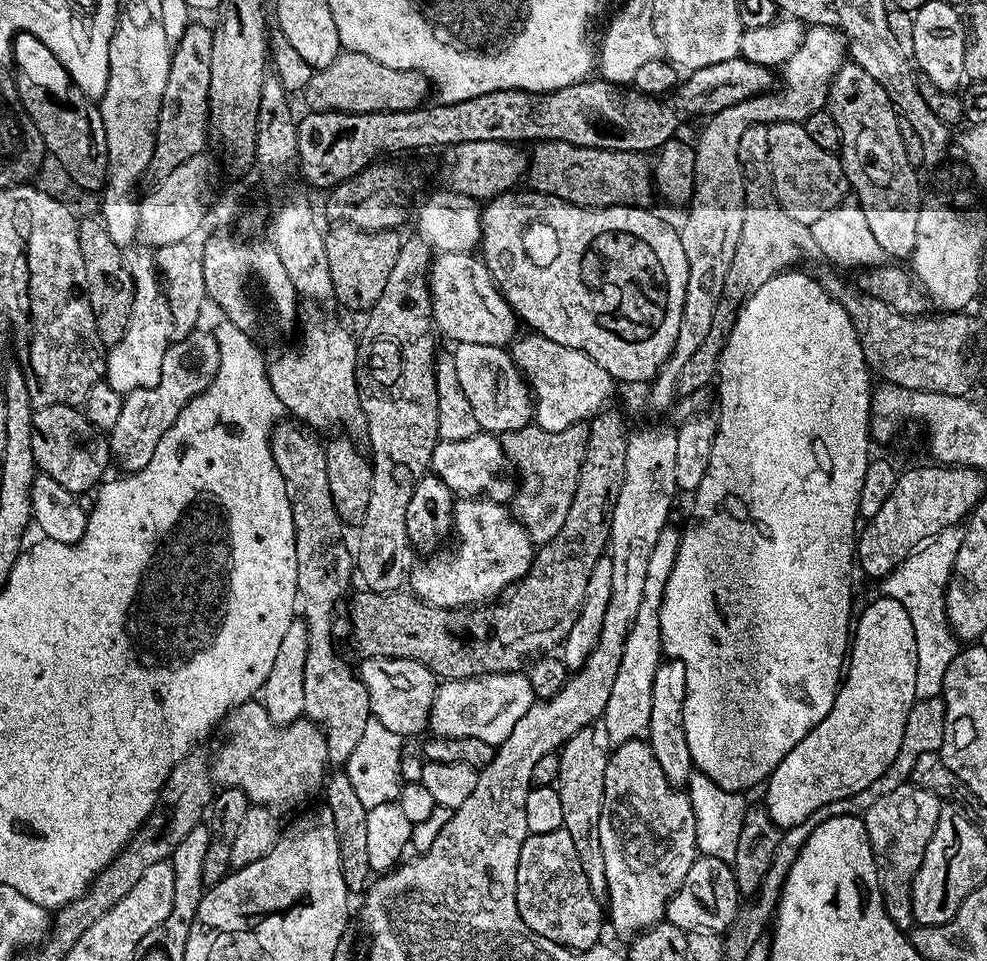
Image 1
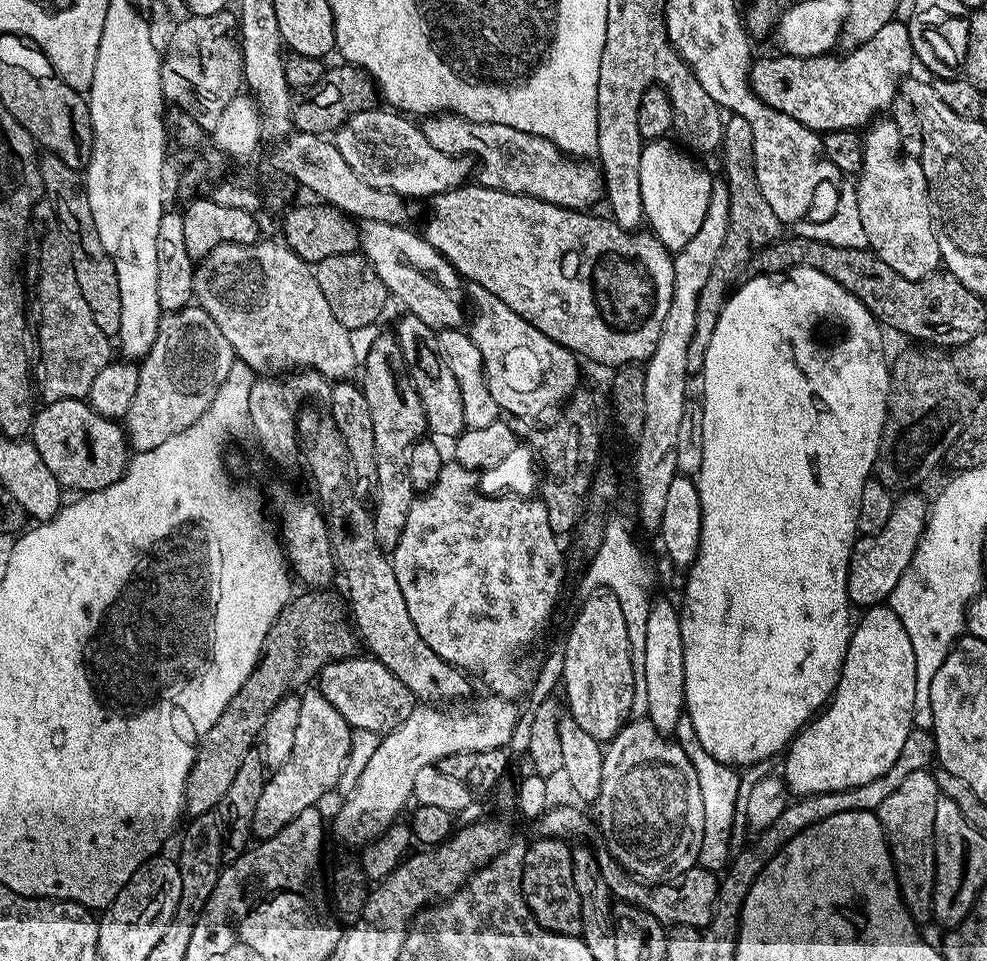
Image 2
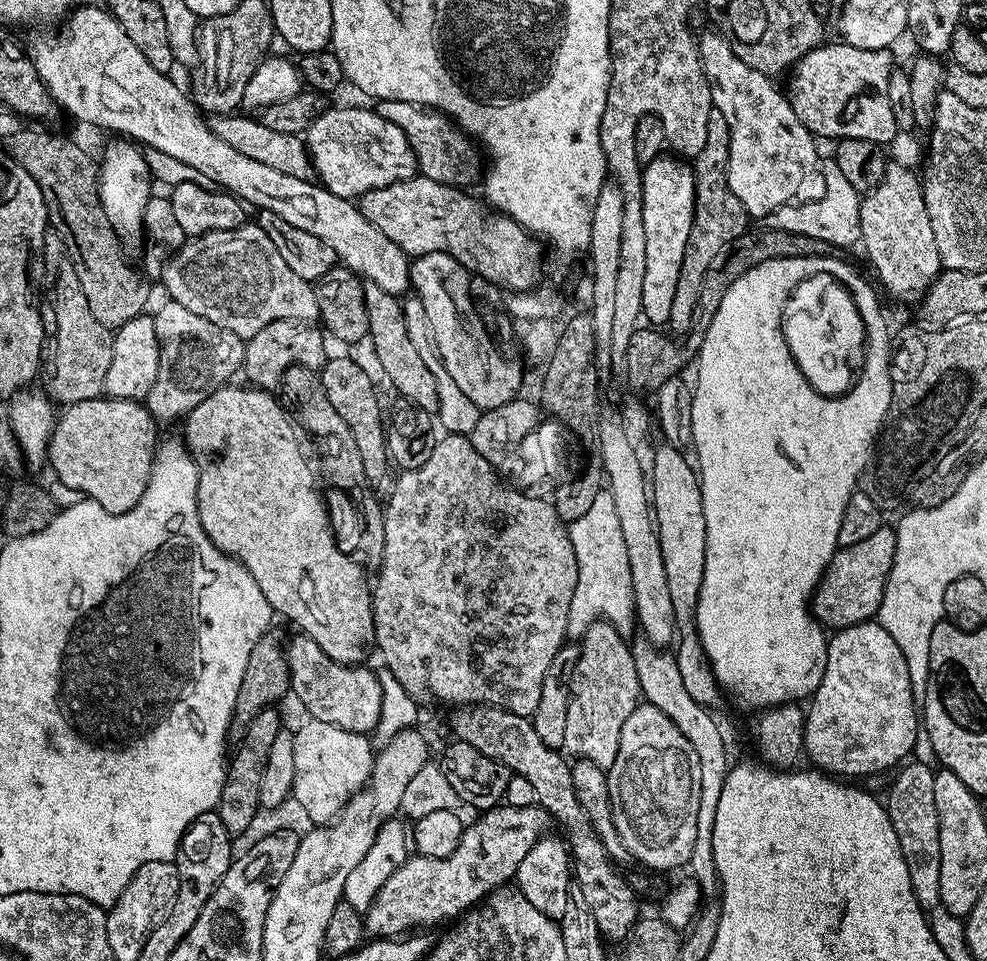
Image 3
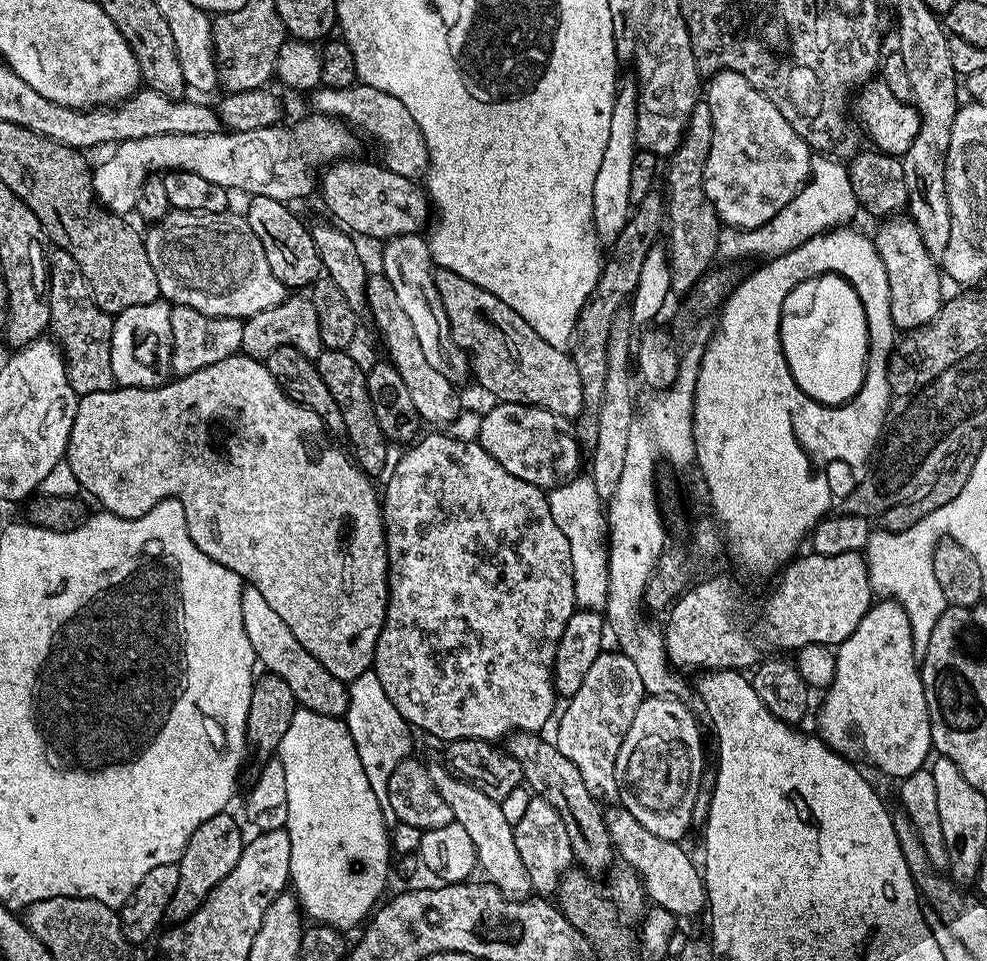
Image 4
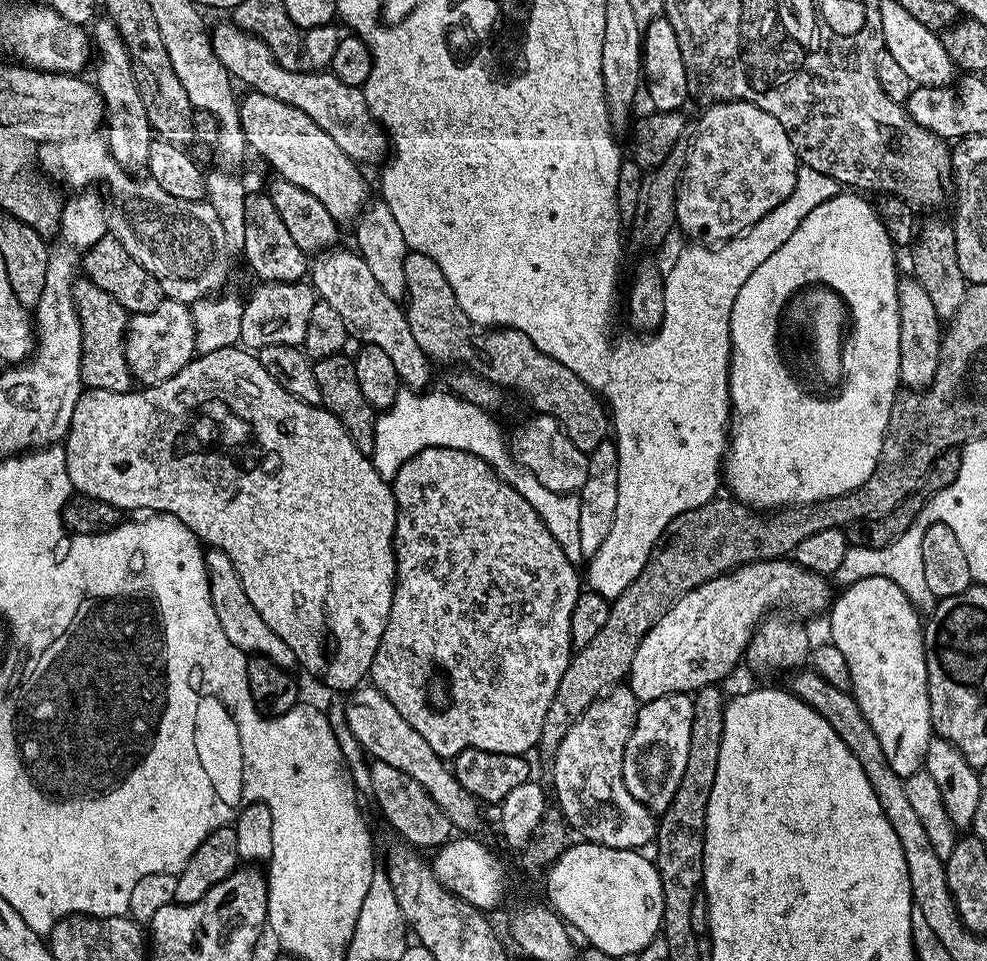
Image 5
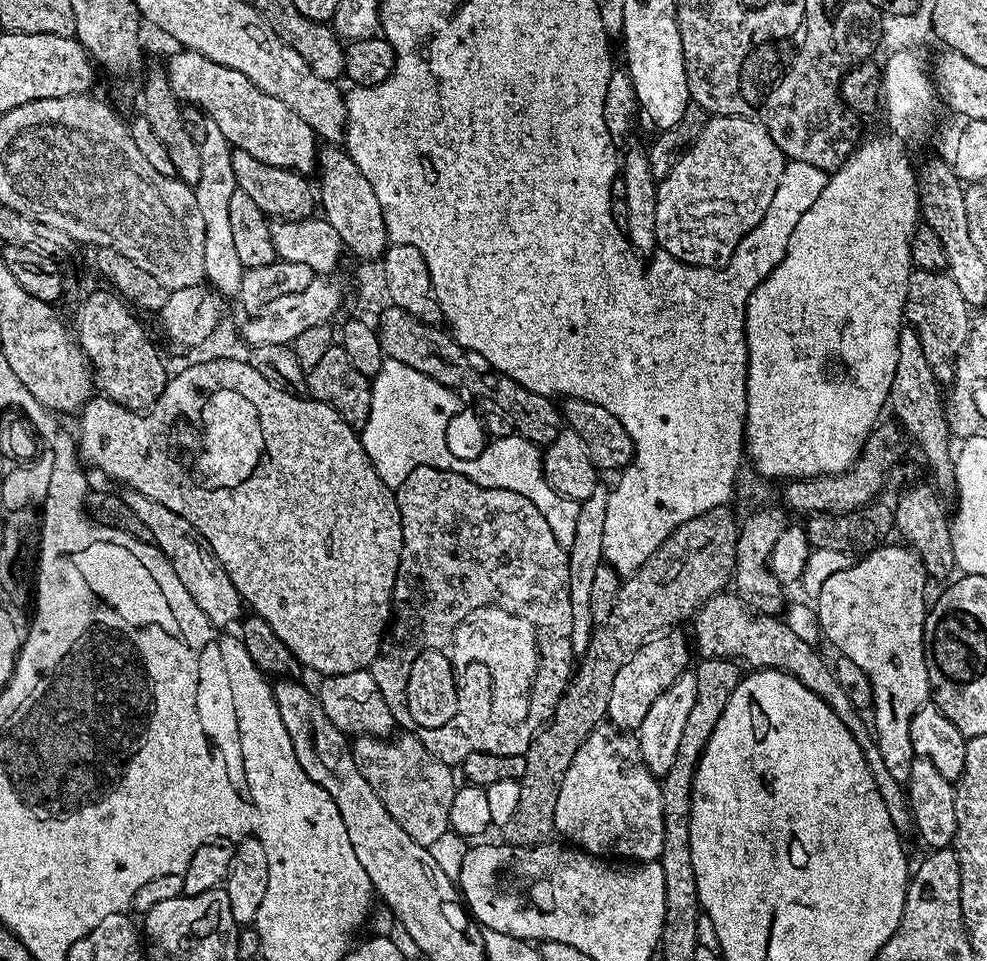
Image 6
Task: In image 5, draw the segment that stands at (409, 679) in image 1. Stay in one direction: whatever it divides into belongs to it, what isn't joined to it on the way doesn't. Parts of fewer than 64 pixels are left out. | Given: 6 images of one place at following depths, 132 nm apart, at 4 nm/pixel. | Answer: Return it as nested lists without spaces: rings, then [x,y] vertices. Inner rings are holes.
[[[208,548],[204,565],[208,567],[210,598],[214,606],[214,614],[218,614],[222,634],[226,634],[226,638],[230,638],[230,642],[234,642],[234,646],[238,646],[238,650],[246,654],[259,654],[270,658],[270,662],[278,666],[289,670],[295,669],[297,663],[294,650],[290,650],[290,646],[286,646],[286,642],[282,642],[282,638],[278,638],[278,634],[274,634],[274,630],[270,630],[270,626],[262,622],[262,614],[258,614],[254,606],[250,606],[246,598],[246,590],[242,590],[242,582],[234,570],[234,562],[230,562],[230,558],[226,558],[222,550]]]

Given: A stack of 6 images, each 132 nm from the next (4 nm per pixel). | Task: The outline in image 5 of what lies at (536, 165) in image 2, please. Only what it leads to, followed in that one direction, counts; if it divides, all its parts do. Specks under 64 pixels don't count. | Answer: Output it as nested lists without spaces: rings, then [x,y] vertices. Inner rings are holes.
[[[225,22],[225,24],[218,25],[216,29],[212,28],[210,37],[212,49],[218,58],[218,62],[222,62],[222,66],[227,70],[233,81],[240,83],[241,80],[246,86],[245,89],[258,94],[266,94],[266,98],[278,98],[278,102],[286,102],[286,106],[294,106],[294,110],[302,110],[302,114],[306,114],[306,118],[310,118],[310,122],[314,122],[314,126],[326,130],[326,134],[330,134],[330,138],[334,138],[336,145],[350,159],[367,166],[367,164],[374,163],[375,160],[381,159],[380,161],[383,161],[389,155],[389,137],[382,125],[370,114],[368,103],[361,89],[351,88],[342,82],[338,82],[338,78],[334,78],[331,71],[328,70],[286,70],[276,61],[274,54],[266,46],[266,42],[250,35],[249,32],[242,31],[234,23]]]

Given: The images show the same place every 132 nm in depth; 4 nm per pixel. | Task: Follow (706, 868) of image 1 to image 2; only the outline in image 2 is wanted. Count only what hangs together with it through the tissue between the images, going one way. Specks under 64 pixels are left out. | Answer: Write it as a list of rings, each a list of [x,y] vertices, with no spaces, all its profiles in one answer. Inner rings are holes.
[[[606,850],[596,852],[596,861],[600,867],[600,877],[617,901],[645,908],[650,915],[658,918],[660,924],[703,930],[712,921],[712,911],[720,889],[717,873],[697,866],[671,882],[656,882],[649,886],[638,882],[637,877],[626,871]]]

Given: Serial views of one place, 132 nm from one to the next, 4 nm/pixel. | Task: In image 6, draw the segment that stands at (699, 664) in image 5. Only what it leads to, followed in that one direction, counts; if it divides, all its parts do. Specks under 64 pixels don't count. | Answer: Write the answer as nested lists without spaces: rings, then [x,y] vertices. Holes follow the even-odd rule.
[[[680,630],[663,632],[648,640],[614,678],[606,718],[619,730],[637,731],[650,706],[687,671],[692,648],[687,635],[676,631]]]

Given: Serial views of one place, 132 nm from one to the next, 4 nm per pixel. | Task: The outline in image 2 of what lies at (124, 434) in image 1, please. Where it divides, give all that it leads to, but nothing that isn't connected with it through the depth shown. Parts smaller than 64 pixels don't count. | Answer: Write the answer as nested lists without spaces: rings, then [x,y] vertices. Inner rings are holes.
[[[189,306],[170,312],[160,317],[158,338],[154,338],[154,346],[139,361],[138,390],[134,394],[134,403],[130,405],[128,415],[122,424],[126,429],[128,443],[136,452],[154,450],[154,446],[162,446],[166,438],[174,438],[174,434],[186,430],[186,426],[194,426],[202,414],[214,402],[214,394],[218,394],[218,386],[226,382],[226,374],[230,374],[230,366],[237,363],[236,351],[226,342],[222,330],[214,326],[214,318],[206,314],[199,306]]]

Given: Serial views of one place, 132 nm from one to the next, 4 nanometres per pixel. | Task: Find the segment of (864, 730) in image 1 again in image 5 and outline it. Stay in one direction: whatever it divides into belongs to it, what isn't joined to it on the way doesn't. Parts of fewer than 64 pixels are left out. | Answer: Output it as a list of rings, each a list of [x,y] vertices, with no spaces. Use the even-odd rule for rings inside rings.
[[[862,578],[841,592],[844,593],[833,599],[827,613],[828,624],[832,627],[831,647],[840,652],[842,658],[846,658],[846,666],[850,666],[850,691],[862,714],[866,714],[866,722],[874,729],[890,766],[894,766],[899,776],[909,776],[923,769],[926,746],[934,739],[921,613],[890,578]]]

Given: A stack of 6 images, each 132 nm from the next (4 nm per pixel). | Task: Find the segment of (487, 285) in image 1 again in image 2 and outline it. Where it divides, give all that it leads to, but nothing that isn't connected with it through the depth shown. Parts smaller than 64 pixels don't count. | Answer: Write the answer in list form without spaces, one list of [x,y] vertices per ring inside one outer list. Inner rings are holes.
[[[367,222],[359,233],[358,244],[389,293],[395,299],[397,296],[411,315],[422,318],[422,322],[437,330],[460,328],[463,320],[465,323],[466,292],[462,287],[462,277],[419,231],[411,232],[404,224]]]

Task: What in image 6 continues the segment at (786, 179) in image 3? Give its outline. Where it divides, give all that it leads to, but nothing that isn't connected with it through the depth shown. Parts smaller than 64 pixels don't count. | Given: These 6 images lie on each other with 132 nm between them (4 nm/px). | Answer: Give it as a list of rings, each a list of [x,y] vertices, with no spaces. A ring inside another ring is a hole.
[[[712,116],[702,130],[698,142],[684,152],[670,174],[657,183],[657,245],[665,248],[676,260],[693,264],[696,268],[728,268],[738,242],[766,214],[774,190],[778,190],[778,178],[786,158],[778,150],[774,138],[757,120],[747,120],[741,116]]]

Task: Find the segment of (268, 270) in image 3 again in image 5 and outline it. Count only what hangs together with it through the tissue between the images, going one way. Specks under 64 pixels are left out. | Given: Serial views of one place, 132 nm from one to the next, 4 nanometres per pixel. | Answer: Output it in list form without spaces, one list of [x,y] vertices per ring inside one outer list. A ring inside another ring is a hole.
[[[103,135],[63,140],[51,151],[48,160],[60,168],[66,183],[80,184],[76,186],[100,183],[108,187],[109,233],[126,246],[126,254],[130,254],[134,262],[154,274],[167,299],[180,300],[190,306],[195,300],[211,297],[223,289],[220,287],[228,280],[228,260],[224,255],[230,244],[225,239],[222,222],[218,222],[218,214],[214,214],[214,206],[204,200],[186,202],[186,198],[174,198],[151,178],[139,180],[139,175],[125,171],[114,160]]]

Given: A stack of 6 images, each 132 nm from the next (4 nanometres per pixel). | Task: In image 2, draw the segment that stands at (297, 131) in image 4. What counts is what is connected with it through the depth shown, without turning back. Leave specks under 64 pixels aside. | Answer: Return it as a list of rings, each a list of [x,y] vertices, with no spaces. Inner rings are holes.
[[[379,107],[359,112],[336,129],[334,143],[338,154],[346,158],[350,170],[370,186],[378,190],[390,190],[399,196],[425,196],[431,198],[437,192],[449,192],[459,188],[469,179],[469,161],[462,156],[442,154],[426,142],[426,134],[419,123],[411,124],[407,115],[396,110],[380,112]]]

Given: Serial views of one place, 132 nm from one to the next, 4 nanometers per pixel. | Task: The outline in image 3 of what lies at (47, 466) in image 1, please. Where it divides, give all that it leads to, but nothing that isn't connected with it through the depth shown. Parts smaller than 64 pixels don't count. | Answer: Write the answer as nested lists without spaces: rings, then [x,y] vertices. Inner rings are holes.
[[[101,398],[69,404],[56,417],[47,463],[72,492],[98,502],[104,512],[122,514],[140,501],[152,473],[158,422],[138,400]]]

